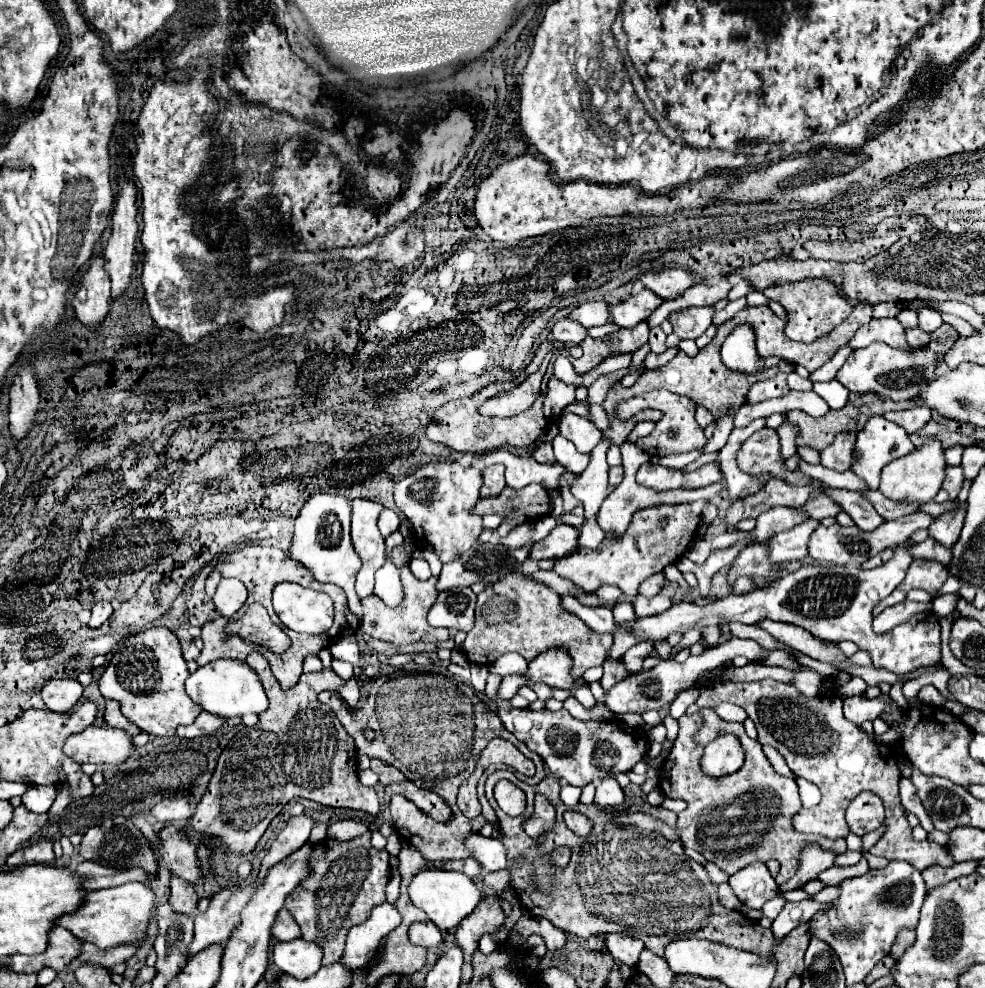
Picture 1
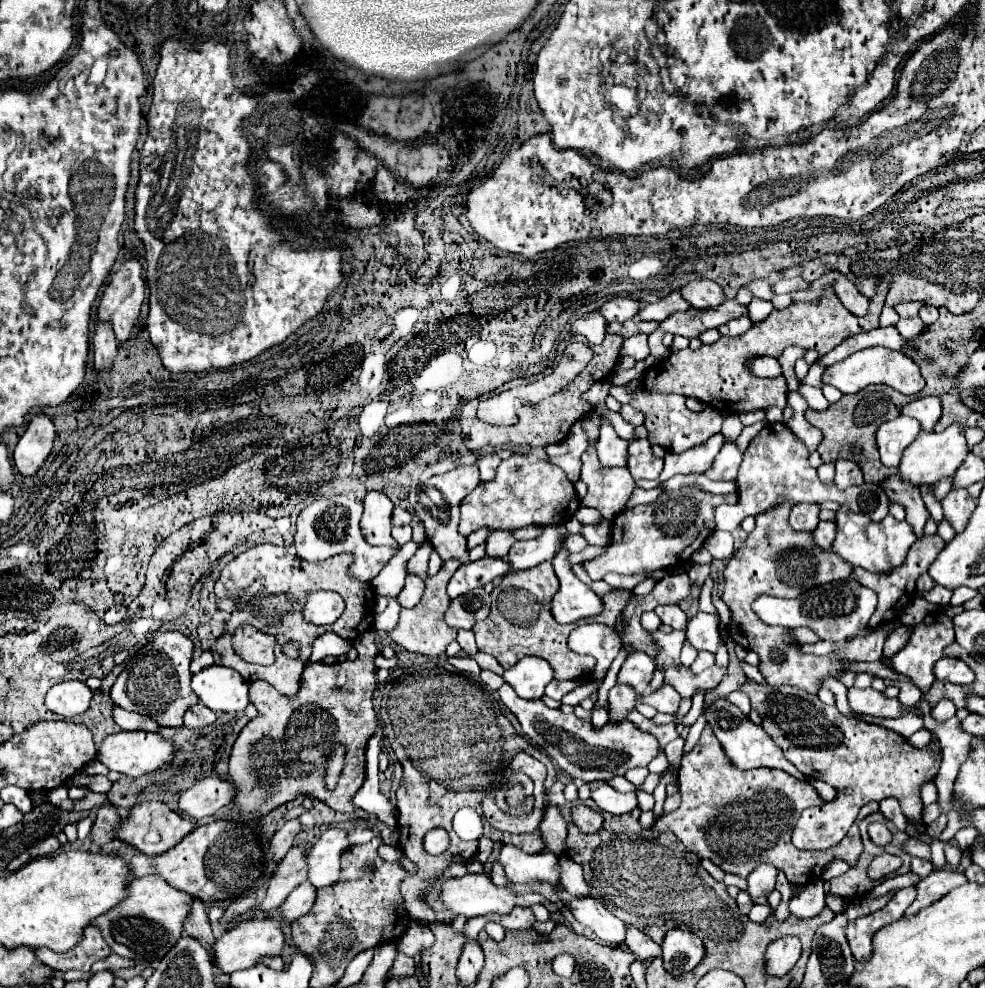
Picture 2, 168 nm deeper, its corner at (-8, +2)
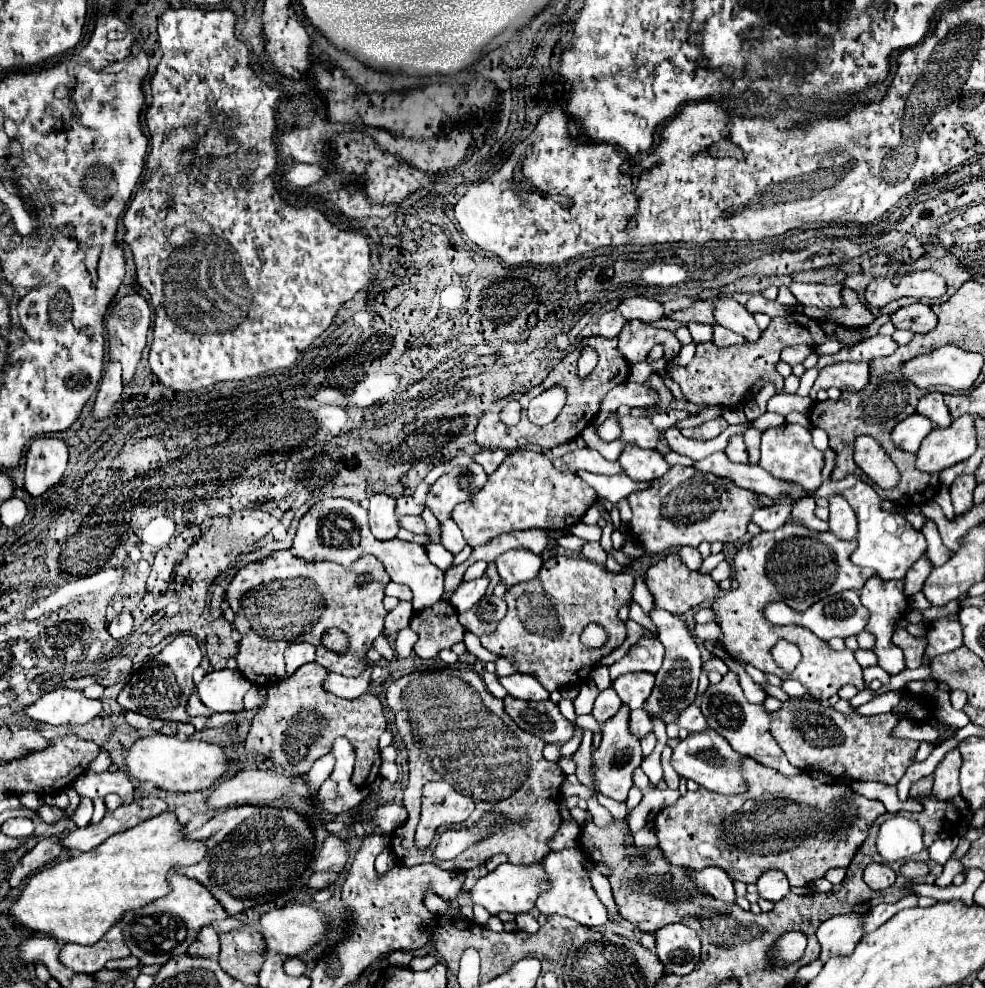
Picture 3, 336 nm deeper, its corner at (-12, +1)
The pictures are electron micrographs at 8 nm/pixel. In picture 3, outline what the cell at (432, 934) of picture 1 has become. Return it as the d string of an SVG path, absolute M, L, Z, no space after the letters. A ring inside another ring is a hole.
M396 951L396 953L388 955L388 963L396 965L396 967L406 967L412 961L412 957L414 957L412 951Z

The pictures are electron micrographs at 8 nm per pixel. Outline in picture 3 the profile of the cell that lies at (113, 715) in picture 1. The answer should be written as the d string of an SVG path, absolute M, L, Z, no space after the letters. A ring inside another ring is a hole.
M128 711L124 717L126 717L126 723L130 727L134 727L138 731L144 731L144 733L156 733L164 725L164 721L160 721L160 719L150 719L150 717L144 717L144 715L134 713L134 711Z

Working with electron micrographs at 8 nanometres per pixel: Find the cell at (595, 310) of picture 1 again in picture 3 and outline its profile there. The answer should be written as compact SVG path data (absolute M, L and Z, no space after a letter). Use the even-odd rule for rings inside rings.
M626 297L624 301L620 301L618 305L620 315L624 315L624 319L632 321L632 319L640 319L646 323L658 321L664 317L664 309L658 301L652 299L644 299L644 297Z

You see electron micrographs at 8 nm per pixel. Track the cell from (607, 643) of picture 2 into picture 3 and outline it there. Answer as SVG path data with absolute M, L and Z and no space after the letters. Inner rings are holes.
M601 665L600 668L594 668L590 673L590 678L600 691L608 689L610 687L609 667Z

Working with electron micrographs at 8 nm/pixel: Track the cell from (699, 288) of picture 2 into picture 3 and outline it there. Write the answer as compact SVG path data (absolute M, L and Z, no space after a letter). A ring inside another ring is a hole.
M716 297L714 299L714 319L718 325L732 329L746 337L746 341L756 341L760 337L760 329L754 317L732 297Z

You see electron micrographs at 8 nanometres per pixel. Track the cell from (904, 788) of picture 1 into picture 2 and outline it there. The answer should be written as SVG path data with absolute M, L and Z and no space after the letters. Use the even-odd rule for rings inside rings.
M944 841L943 843L946 862L953 868L956 868L960 863L962 851L959 848L951 845L949 841Z

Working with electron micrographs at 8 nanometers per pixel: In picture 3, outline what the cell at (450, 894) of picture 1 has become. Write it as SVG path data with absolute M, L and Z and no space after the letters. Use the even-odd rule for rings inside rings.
M504 863L476 881L476 885L470 889L470 899L474 905L482 905L490 915L498 915L502 911L518 915L530 911L538 899L538 893L546 889L548 889L548 879L540 865Z

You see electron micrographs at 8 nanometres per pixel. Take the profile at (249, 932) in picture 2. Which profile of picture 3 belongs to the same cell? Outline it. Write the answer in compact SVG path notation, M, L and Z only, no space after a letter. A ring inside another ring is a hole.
M290 905L282 909L272 909L260 917L260 933L264 935L264 945L266 945L264 955L276 953L284 957L298 957L304 951L308 951L316 941L322 939L322 935L326 933L326 927L328 927L326 915L312 907Z

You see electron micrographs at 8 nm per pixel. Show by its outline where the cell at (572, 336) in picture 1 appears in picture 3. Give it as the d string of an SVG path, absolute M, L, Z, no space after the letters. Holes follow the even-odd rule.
M608 311L608 313L604 313L598 319L596 325L598 325L598 331L600 331L602 337L612 339L612 337L616 337L622 331L622 327L626 325L626 319L620 313L616 313L616 311Z

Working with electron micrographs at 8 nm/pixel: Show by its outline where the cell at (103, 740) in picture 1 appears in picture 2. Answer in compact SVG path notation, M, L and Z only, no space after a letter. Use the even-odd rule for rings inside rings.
M118 732L108 736L98 752L98 760L114 772L126 774L130 778L138 778L144 774L152 774L162 770L164 766L170 766L176 758L176 748L172 744L172 740L160 736L160 734L152 734L152 732Z

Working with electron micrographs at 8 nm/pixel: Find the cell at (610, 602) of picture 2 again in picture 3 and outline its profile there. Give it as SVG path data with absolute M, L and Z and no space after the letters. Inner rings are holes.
M566 555L550 557L548 561L544 561L544 567L540 569L536 579L526 581L526 583L516 583L506 591L504 601L508 603L508 613L498 623L498 629L492 635L480 637L482 647L486 647L494 655L510 659L514 663L516 671L534 673L548 691L556 691L566 685L586 683L594 665L604 655L608 655L612 649L620 647L622 641L626 639L626 627L618 619L618 611L622 605L632 603L632 589L634 589L632 575L612 575L604 567L600 567L592 561L586 561L582 557L566 557ZM590 623L602 625L608 633L606 645L600 649L590 649L580 641L584 627Z

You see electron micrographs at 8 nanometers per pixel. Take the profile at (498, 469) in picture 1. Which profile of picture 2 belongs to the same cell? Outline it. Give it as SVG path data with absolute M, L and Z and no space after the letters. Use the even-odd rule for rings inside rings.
M486 454L486 456L480 456L478 458L478 468L480 468L480 478L486 482L488 478L494 478L496 476L496 468L500 464L500 456L498 454Z

